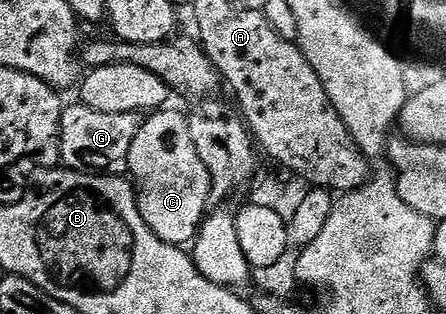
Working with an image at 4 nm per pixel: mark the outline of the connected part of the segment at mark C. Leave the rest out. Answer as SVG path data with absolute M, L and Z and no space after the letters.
M173 107L153 111L142 120L139 135L131 143L129 173L137 190L141 218L159 239L185 247L196 237L203 220L201 201L211 197L211 178L191 143L189 117L176 113Z

